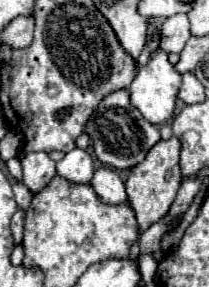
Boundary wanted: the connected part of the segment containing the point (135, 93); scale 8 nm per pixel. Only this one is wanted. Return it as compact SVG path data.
M156 49L150 55L150 61L138 69L132 85L130 85L130 103L144 115L152 125L164 125L176 109L176 95L182 83L182 75L168 61L168 53L164 49Z

